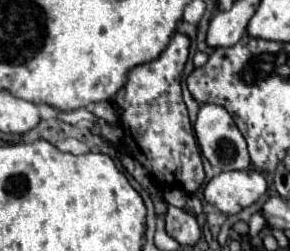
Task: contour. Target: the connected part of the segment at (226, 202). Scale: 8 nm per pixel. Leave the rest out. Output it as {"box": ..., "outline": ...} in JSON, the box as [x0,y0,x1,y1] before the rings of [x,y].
{"box":[204,169,266,215],"outline":[[[256,169],[226,171],[212,177],[206,185],[204,197],[222,213],[234,215],[254,205],[266,193],[266,187],[264,175]]]}

